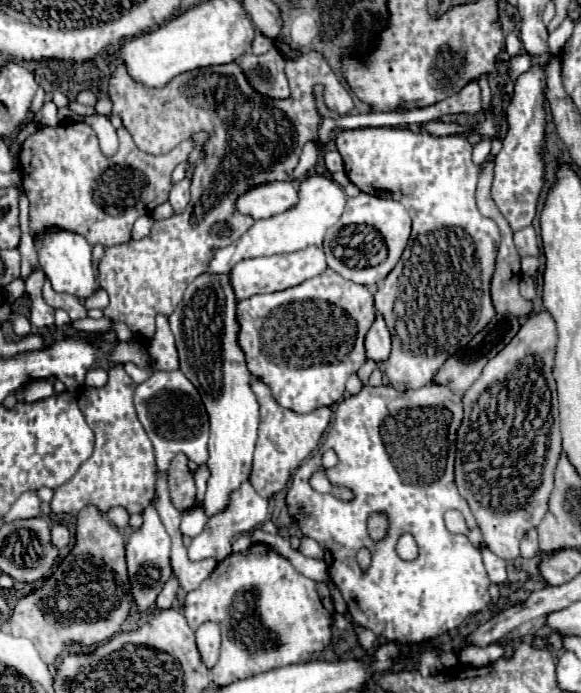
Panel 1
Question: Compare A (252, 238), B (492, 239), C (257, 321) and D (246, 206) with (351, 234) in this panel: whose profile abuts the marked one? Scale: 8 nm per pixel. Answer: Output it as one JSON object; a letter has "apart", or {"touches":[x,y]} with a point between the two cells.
{"A":{"touches":[335,222]},"B":{"touches":[409,234]},"C":{"touches":[347,278]},"D":"apart"}

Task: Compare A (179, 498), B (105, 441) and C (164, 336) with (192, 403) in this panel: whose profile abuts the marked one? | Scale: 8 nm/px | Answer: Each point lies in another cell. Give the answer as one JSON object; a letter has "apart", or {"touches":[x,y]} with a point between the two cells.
{"A":{"touches":[175,456]},"B":{"touches":[143,427]},"C":{"touches":[166,370]}}

